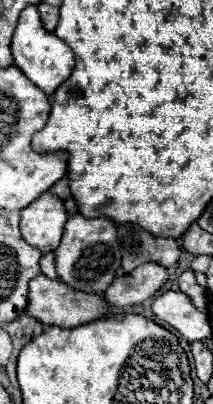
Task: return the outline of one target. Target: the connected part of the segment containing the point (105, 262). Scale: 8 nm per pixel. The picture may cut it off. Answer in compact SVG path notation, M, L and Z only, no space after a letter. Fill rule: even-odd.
M81 212L71 214L65 224L61 244L59 248L55 248L55 260L57 260L59 280L71 284L77 290L105 292L115 278L115 270L121 266L121 252L117 244L115 224L105 216L85 218Z

